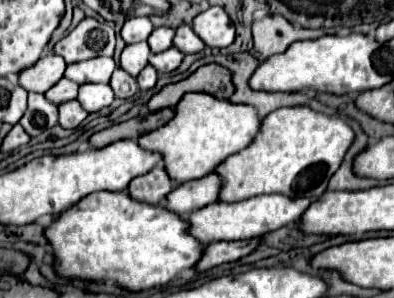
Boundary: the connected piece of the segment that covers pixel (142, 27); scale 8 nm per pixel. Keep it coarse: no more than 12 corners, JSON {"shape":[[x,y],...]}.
{"shape":[[147,16],[129,18],[121,36],[127,44],[143,42],[153,32]]}

